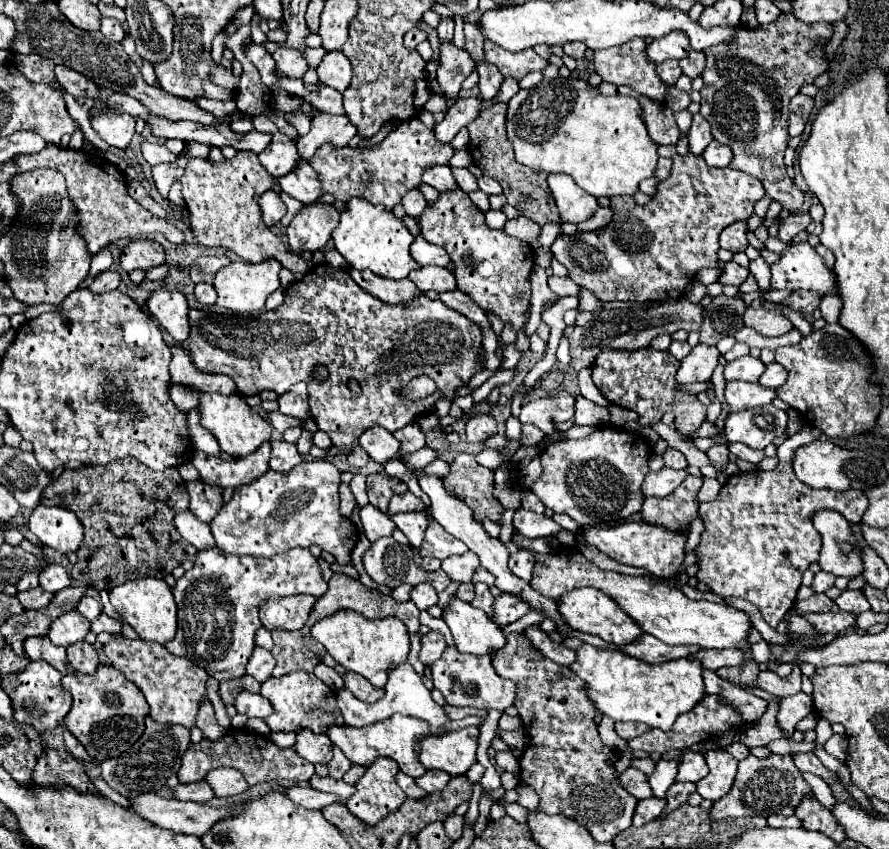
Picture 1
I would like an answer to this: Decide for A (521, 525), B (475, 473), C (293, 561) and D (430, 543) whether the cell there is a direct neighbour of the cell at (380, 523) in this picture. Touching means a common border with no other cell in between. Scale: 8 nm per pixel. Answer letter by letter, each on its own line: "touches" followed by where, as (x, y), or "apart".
A: apart
B: apart
C: apart
D: apart

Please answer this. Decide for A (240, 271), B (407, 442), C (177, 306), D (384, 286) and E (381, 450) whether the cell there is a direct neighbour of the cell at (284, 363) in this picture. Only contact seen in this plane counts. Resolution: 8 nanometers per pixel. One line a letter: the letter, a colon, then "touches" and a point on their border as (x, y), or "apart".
A: touches (244, 314)
B: touches (405, 426)
C: touches (189, 327)
D: touches (374, 295)
E: touches (372, 427)

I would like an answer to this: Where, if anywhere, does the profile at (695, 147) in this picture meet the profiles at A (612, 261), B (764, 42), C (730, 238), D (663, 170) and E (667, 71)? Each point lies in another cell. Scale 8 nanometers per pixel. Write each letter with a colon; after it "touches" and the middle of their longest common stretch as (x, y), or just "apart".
A: touches (694, 155)
B: touches (707, 123)
C: apart
D: apart
E: apart

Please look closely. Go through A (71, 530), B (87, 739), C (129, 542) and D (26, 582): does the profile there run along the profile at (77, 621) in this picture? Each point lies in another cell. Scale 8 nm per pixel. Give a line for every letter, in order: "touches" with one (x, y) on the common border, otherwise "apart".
A: apart
B: apart
C: apart
D: apart

